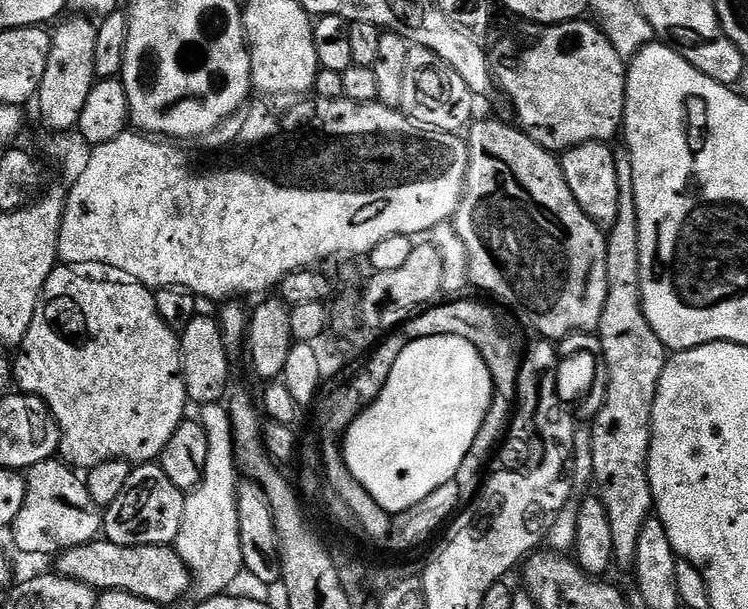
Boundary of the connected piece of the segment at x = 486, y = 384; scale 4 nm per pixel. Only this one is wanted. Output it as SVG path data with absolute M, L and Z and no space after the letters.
M455 331L443 335L422 337L411 340L395 362L384 393L384 401L379 405L380 412L376 420L372 420L372 428L368 428L368 444L380 444L380 448L372 448L372 456L368 460L376 460L376 464L392 464L392 472L380 472L384 480L388 480L388 488L396 488L392 480L400 476L400 472L408 472L408 476L416 476L420 472L420 484L428 480L428 484L444 484L448 480L448 472L456 469L465 456L464 449L472 448L479 434L481 416L484 410L492 407L494 387L491 370L482 354L467 335L455 336Z

